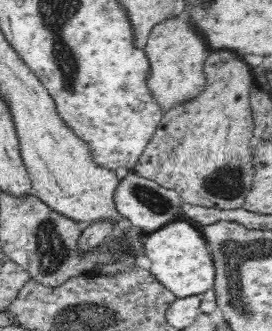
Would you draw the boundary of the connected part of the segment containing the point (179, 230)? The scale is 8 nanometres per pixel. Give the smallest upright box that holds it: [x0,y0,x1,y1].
[143,220,215,298]

